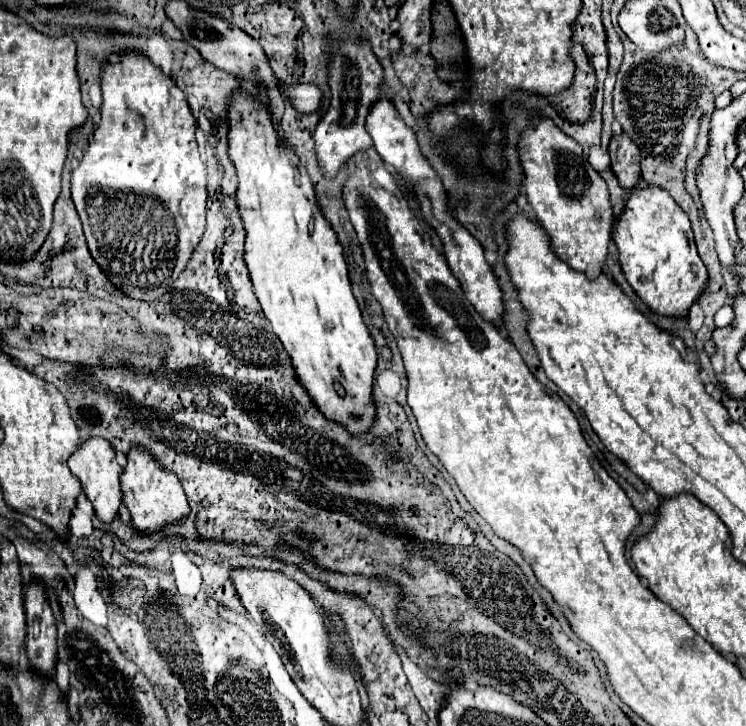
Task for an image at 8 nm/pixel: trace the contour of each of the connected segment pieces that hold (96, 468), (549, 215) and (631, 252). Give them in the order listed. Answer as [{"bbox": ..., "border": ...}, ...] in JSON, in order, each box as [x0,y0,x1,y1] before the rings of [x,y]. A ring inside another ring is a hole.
[{"bbox":[69,440,123,524],"border":[[[87,440],[85,444],[79,446],[75,456],[71,456],[69,468],[71,468],[71,474],[81,482],[85,496],[93,504],[95,516],[103,524],[111,524],[117,518],[117,512],[119,512],[119,506],[121,506],[121,500],[123,500],[121,482],[119,482],[123,468],[117,464],[111,444],[107,444],[105,440]]]},{"bbox":[519,118,615,280],"border":[[[535,118],[533,126],[521,134],[519,154],[527,174],[525,194],[549,236],[551,250],[573,270],[595,280],[603,274],[615,222],[605,180],[591,168],[579,144],[559,132],[559,128],[547,118]]]},{"bbox":[613,186,709,318],"border":[[[639,186],[629,194],[629,200],[625,204],[623,214],[619,216],[615,228],[613,228],[613,240],[619,248],[619,260],[623,274],[627,282],[633,286],[635,294],[641,298],[641,302],[655,314],[659,316],[669,316],[669,318],[687,318],[691,306],[703,296],[705,286],[709,282],[707,268],[703,260],[697,254],[695,242],[693,242],[693,232],[687,214],[673,202],[673,198],[655,186]]]}]

